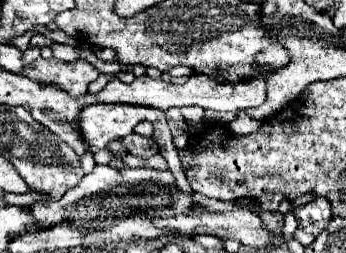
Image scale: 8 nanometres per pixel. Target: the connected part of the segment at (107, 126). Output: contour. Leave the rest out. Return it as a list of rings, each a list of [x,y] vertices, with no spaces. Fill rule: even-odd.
[[[90,104],[88,108],[82,110],[80,114],[80,128],[82,134],[98,144],[90,144],[92,148],[106,148],[108,142],[124,138],[128,134],[132,134],[134,124],[146,120],[146,108],[138,108],[138,120],[134,120],[134,116],[128,116],[128,124],[118,126],[116,124],[116,110],[118,108],[130,108],[128,104]]]

